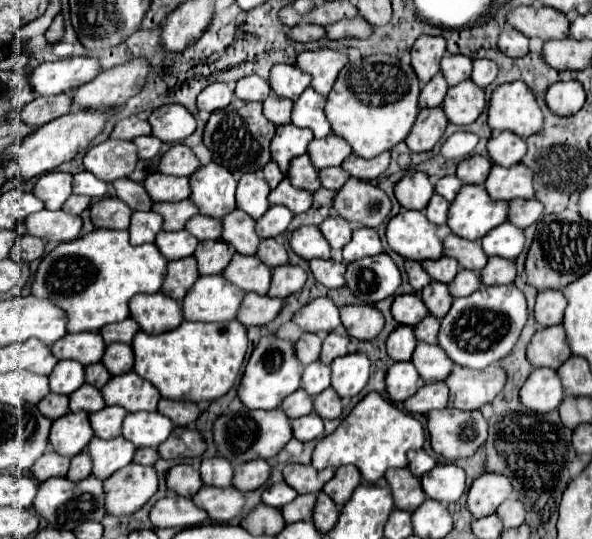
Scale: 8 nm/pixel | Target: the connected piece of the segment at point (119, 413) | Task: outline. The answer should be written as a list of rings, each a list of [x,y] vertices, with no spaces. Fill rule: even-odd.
[[[104,407],[90,415],[90,423],[94,429],[94,435],[100,439],[114,439],[122,433],[122,423],[126,419],[128,411],[122,407]]]

